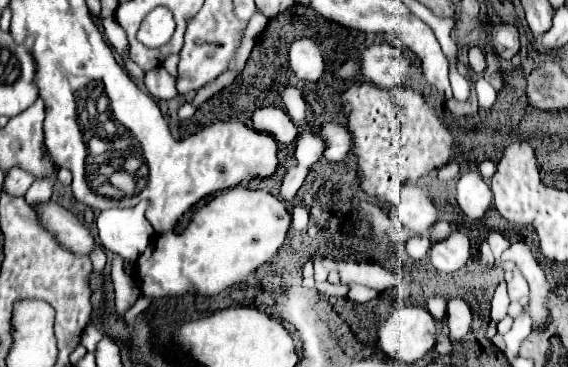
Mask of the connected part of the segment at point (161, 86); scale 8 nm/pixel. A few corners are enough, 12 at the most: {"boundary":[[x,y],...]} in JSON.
{"boundary":[[163,66],[145,74],[145,86],[159,100],[179,96],[175,78]]}

